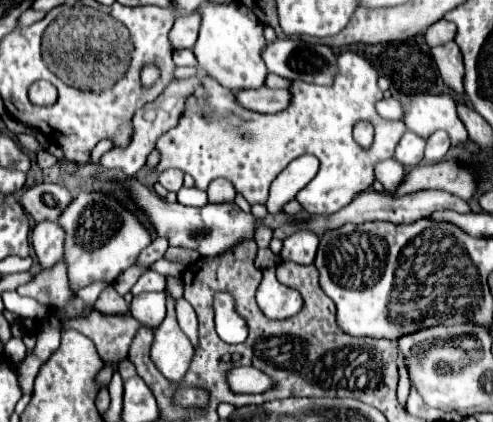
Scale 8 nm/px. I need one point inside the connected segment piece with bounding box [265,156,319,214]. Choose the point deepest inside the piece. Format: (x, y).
(298, 174)

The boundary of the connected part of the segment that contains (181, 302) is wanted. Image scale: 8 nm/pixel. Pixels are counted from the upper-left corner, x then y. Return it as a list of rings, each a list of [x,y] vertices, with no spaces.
[[[185,298],[175,300],[175,312],[177,312],[177,320],[181,330],[187,334],[187,338],[197,344],[197,316],[195,310],[191,308],[191,304]]]

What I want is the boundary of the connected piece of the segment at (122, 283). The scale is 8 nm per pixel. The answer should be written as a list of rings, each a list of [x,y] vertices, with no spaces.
[[[143,266],[127,268],[127,270],[119,276],[119,280],[115,282],[115,290],[117,290],[121,296],[125,296],[125,294],[133,288],[133,284],[139,280],[139,276],[141,276],[143,272],[147,272],[147,268],[143,268]]]

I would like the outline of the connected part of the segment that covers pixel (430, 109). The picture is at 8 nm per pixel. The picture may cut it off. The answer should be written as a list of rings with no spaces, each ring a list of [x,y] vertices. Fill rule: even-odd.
[[[415,94],[405,108],[407,130],[429,138],[435,130],[447,130],[453,146],[467,140],[467,130],[455,112],[455,100],[449,94]]]

